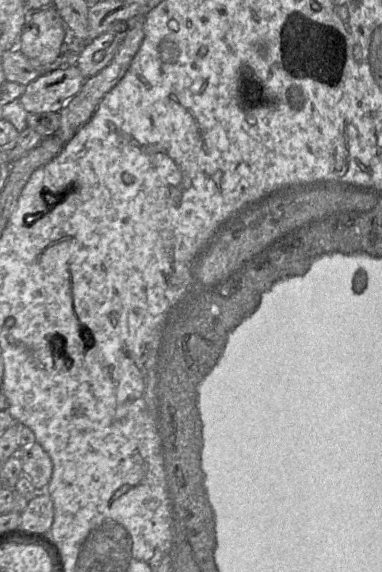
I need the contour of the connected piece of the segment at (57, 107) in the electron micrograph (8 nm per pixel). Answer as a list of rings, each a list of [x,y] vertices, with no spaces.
[[[74,63],[66,64],[26,85],[19,100],[28,113],[59,112],[79,92],[84,81]]]

